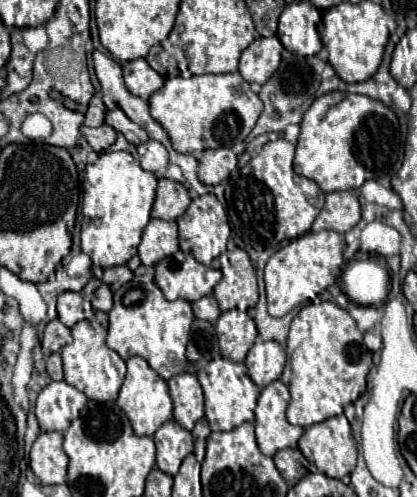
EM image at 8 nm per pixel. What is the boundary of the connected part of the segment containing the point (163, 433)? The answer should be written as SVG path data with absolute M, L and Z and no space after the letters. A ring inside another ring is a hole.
M167 421L157 429L153 439L157 447L157 467L167 475L175 475L181 461L193 451L191 433L179 423Z

